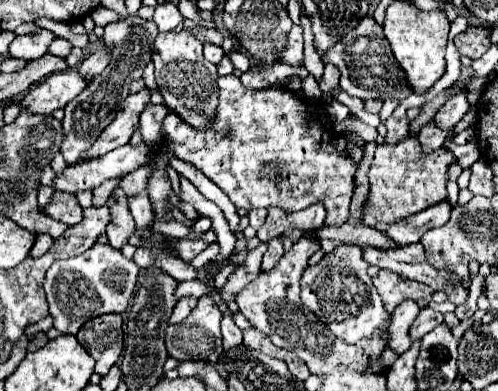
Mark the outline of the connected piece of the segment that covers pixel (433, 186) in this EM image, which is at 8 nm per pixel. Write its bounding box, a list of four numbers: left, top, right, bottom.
[363,138,457,228]

